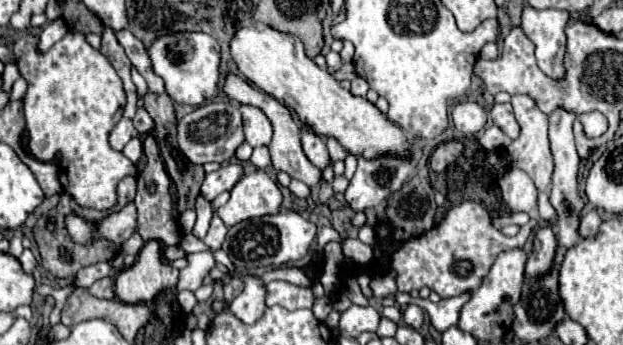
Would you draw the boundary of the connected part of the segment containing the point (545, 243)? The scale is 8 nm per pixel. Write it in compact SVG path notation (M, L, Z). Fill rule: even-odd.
M551 226L539 228L533 238L533 252L529 254L525 265L527 278L533 280L533 278L539 278L549 272L553 256L555 256L555 248L557 248L557 238L555 238Z

